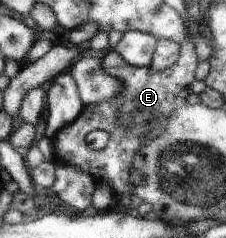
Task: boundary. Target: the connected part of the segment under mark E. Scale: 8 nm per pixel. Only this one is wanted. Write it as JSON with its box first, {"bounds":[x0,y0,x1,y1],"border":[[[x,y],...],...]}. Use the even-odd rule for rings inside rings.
{"bounds":[53,26,196,195],"border":[[[186,26],[188,31],[188,39],[180,46],[179,59],[168,69],[164,69],[161,73],[152,72],[149,68],[139,68],[138,66],[129,65],[125,62],[125,59],[121,57],[116,51],[108,51],[103,55],[102,65],[104,65],[104,71],[110,73],[110,77],[116,77],[122,85],[126,83],[125,93],[118,93],[112,101],[108,103],[98,103],[98,105],[90,105],[90,107],[84,107],[82,109],[82,115],[72,123],[68,123],[66,127],[62,127],[62,130],[58,131],[53,140],[54,155],[57,161],[66,161],[68,165],[74,165],[76,169],[92,175],[94,179],[104,181],[104,183],[110,183],[114,193],[118,195],[130,195],[134,193],[134,186],[130,185],[129,172],[133,168],[133,158],[137,156],[138,151],[150,141],[150,137],[156,137],[162,133],[162,129],[166,127],[164,123],[168,121],[170,113],[178,107],[182,107],[186,103],[186,97],[190,95],[190,85],[194,81],[194,71],[196,71],[196,40],[190,33],[189,27]],[[102,130],[106,131],[110,136],[108,145],[100,151],[92,150],[88,147],[85,138],[91,131]]]}

